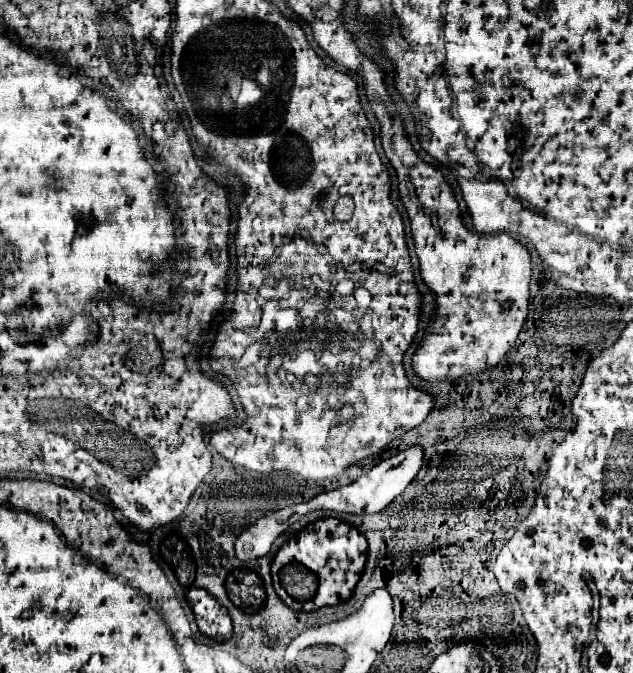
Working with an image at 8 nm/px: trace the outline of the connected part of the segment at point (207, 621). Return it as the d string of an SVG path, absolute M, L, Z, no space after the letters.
M192 588L188 590L188 604L194 610L196 624L200 632L214 642L226 642L232 636L232 620L228 610L222 608L206 590Z

